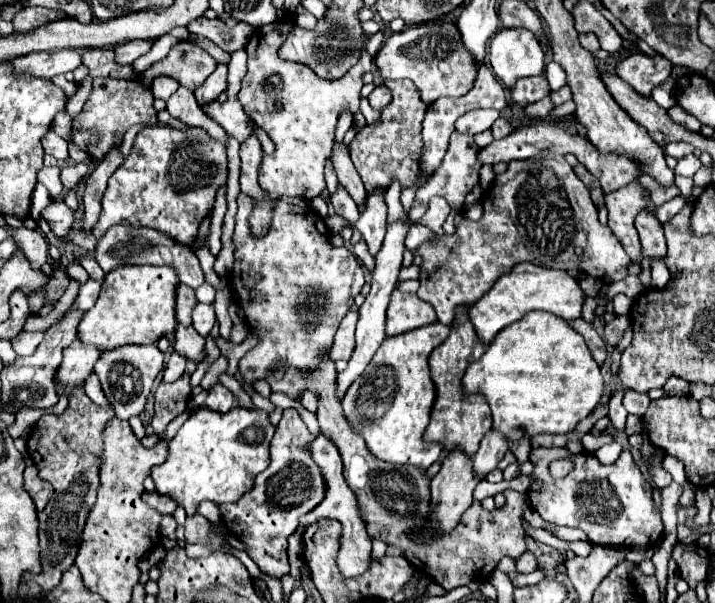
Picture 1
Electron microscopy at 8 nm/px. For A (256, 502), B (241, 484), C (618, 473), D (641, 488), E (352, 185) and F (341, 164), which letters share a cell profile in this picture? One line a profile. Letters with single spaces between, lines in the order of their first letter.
A
B
C D
E F

